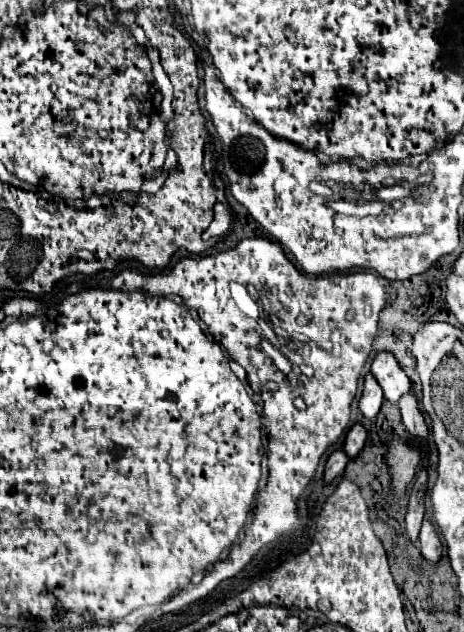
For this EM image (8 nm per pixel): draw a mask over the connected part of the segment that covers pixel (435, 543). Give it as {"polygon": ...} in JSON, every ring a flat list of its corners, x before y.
{"polygon":[[424,518,422,530,420,530,420,550,422,550,422,556,432,564,436,564,442,558,442,540,428,518]]}

